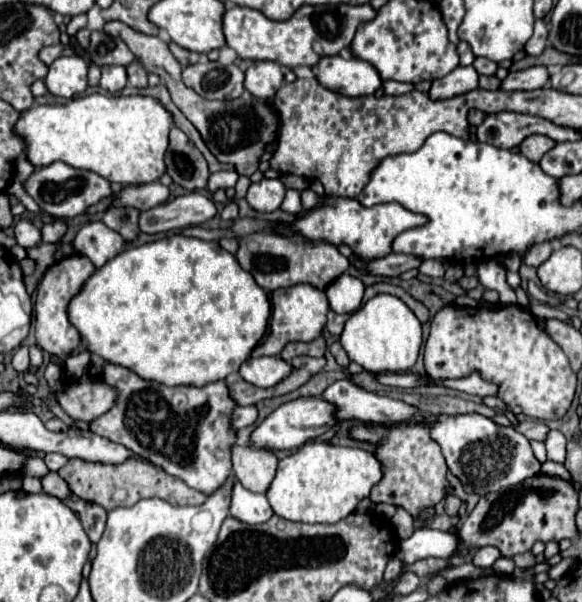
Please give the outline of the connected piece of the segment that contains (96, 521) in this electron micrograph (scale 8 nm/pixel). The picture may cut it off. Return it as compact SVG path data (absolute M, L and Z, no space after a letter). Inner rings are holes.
M66 499L63 502L79 515L79 519L81 519L85 531L87 531L89 541L91 541L91 543L97 543L97 541L101 539L101 535L103 535L103 529L105 529L107 511L105 511L103 507L99 507L99 505L87 503L87 501L77 501L77 503L73 503L73 500Z

